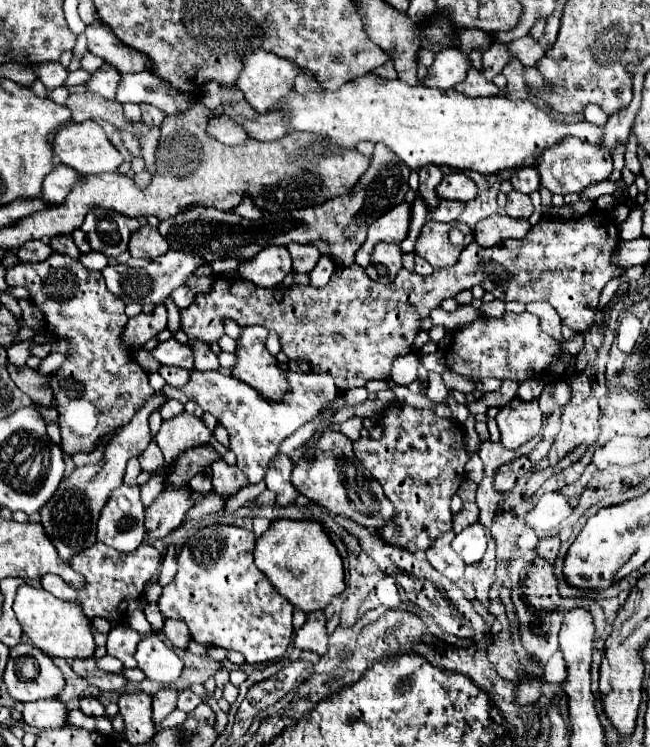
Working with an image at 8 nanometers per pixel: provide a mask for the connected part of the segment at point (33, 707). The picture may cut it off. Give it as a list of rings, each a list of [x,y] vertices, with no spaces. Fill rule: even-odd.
[[[31,701],[23,703],[23,723],[33,729],[59,729],[65,725],[67,707],[57,701]]]

